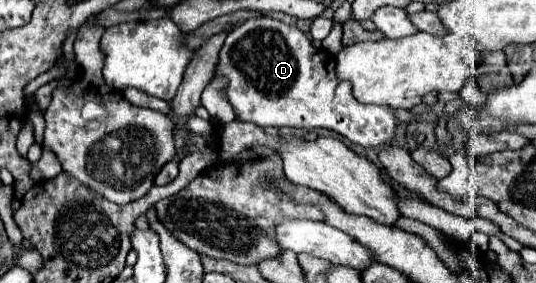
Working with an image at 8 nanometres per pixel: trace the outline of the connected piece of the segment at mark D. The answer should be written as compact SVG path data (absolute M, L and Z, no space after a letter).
M266 16L266 18L250 18L238 24L230 32L230 36L226 38L220 50L218 72L230 80L226 94L230 98L230 104L238 120L254 122L258 126L276 126L276 128L282 128L282 126L302 128L302 130L326 128L364 148L380 148L380 146L390 144L400 122L394 116L394 110L384 108L384 106L360 104L352 96L350 82L342 82L336 78L334 66L336 66L334 56L330 56L324 50L314 48L308 36L300 28L288 26L280 20Z

